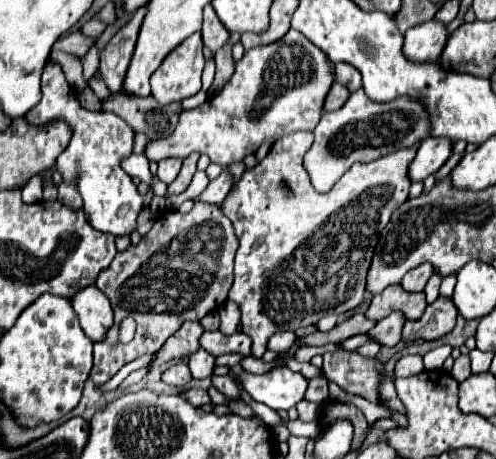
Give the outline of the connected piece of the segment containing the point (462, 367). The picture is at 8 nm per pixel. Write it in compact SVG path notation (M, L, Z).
M461 355L455 360L450 375L459 383L466 380L471 375L471 362L468 355Z

